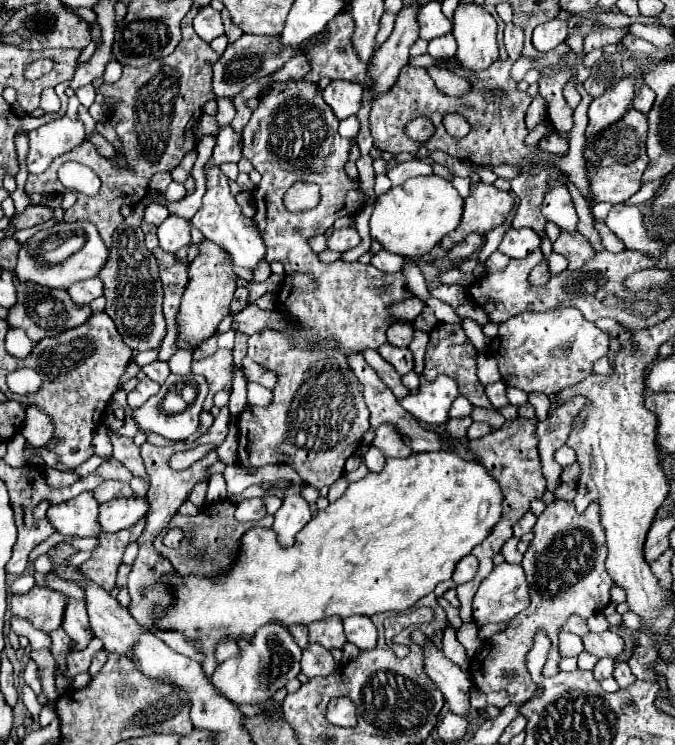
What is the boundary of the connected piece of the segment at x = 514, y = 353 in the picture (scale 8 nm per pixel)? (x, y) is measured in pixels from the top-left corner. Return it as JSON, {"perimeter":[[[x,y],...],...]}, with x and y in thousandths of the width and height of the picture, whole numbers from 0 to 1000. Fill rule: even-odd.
{"perimeter":[[[852,412],[769,420],[739,436],[739,450],[727,458],[724,474],[736,482],[742,506],[754,519],[816,533],[876,503],[879,487],[902,474],[902,450],[887,444]],[[834,460],[843,460],[843,477],[837,482],[816,479],[816,471]]]}

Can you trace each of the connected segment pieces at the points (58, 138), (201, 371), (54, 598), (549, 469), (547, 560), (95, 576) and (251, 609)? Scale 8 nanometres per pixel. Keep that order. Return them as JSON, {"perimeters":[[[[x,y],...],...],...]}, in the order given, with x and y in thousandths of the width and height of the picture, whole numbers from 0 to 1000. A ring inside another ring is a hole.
{"perimeters":[[[[108,128],[102,130],[99,152],[90,160],[73,162],[43,179],[43,203],[37,211],[43,232],[64,232],[81,211],[102,205],[126,189],[126,173],[114,157],[114,146],[117,133]]],[[[321,468],[316,477],[286,485],[283,498],[289,503],[301,503],[310,514],[310,530],[301,541],[301,550],[311,552],[317,545],[316,530],[324,525],[339,525],[342,519],[342,490],[345,490],[345,474],[336,468]]],[[[49,788],[43,796],[16,801],[16,823],[43,831],[55,844],[76,850],[90,842],[96,799],[67,788]]],[[[852,530],[843,533],[837,541],[828,546],[819,546],[813,560],[801,568],[796,568],[796,589],[799,589],[799,611],[801,611],[801,624],[804,624],[804,638],[810,640],[810,656],[822,659],[831,646],[831,624],[822,621],[819,608],[840,595],[840,587],[846,581],[846,568],[849,562],[861,554],[861,549],[873,544],[870,533]]],[[[819,672],[810,678],[804,691],[799,691],[790,707],[793,723],[784,729],[781,742],[775,745],[775,764],[784,783],[787,809],[769,828],[757,831],[754,842],[727,858],[721,858],[713,874],[698,885],[695,903],[704,922],[713,930],[730,930],[751,925],[760,944],[778,944],[793,930],[793,917],[778,895],[778,877],[787,871],[790,852],[799,844],[807,844],[819,868],[813,885],[804,895],[804,909],[816,909],[828,901],[828,847],[846,826],[873,831],[902,812],[902,791],[908,780],[896,764],[899,729],[893,707],[887,705],[887,675],[876,675],[867,689],[855,689],[849,675]],[[757,906],[757,911],[751,911]]],[[[203,699],[197,707],[179,710],[173,715],[147,718],[147,734],[138,740],[135,750],[120,758],[120,766],[147,788],[153,788],[156,793],[164,793],[170,788],[170,772],[173,772],[173,761],[179,756],[182,740],[188,729],[206,723],[212,707],[215,707],[215,699]]],[[[668,605],[612,608],[603,616],[573,616],[564,635],[520,648],[508,667],[481,683],[443,713],[431,734],[413,732],[404,710],[372,707],[357,721],[348,758],[319,774],[292,774],[247,769],[241,777],[253,785],[256,807],[244,826],[230,831],[239,847],[268,847],[304,879],[301,903],[313,909],[321,895],[319,871],[327,860],[372,860],[387,839],[413,836],[419,842],[458,839],[484,828],[556,826],[561,820],[600,820],[647,785],[668,777],[674,756],[695,745],[742,694],[742,656],[736,646],[710,624],[677,613]]]]}

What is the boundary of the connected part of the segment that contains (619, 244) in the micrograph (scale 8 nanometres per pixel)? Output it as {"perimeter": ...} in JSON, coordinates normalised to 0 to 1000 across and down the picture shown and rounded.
{"perimeter":[[[881,294],[881,306],[887,315],[890,315],[890,323],[898,336],[916,340],[926,334],[923,325],[899,305],[895,298]]]}

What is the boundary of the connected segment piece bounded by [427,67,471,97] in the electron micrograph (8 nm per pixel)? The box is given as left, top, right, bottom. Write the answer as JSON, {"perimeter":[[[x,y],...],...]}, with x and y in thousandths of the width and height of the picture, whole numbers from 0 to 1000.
{"perimeter":[[[636,90],[633,98],[644,106],[647,119],[653,119],[659,128],[671,128],[671,130],[686,130],[698,122],[698,114],[683,106],[680,101],[662,95],[662,93],[650,93],[650,90]]]}

